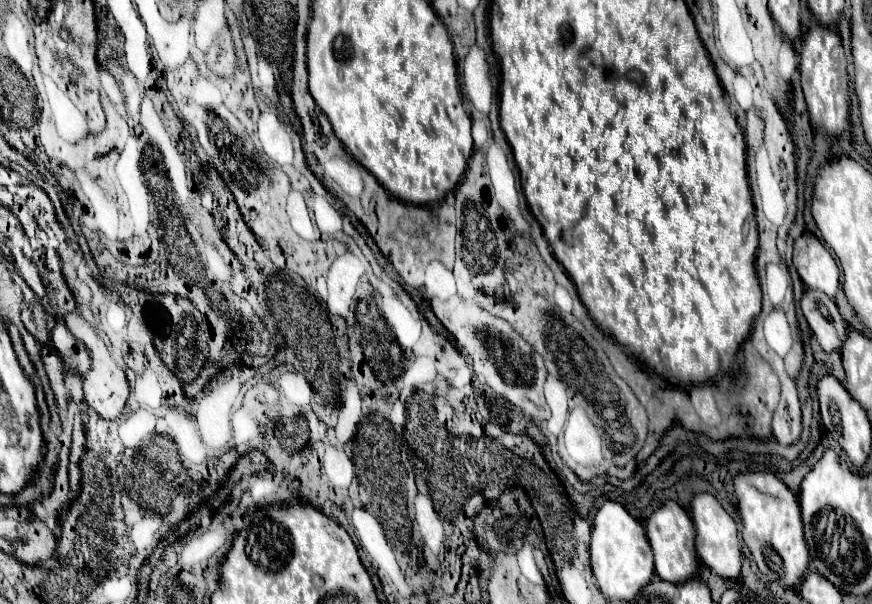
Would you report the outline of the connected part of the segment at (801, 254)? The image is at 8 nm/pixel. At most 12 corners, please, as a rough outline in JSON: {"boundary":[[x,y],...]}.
{"boundary":[[814,235],[794,241],[806,287],[834,297],[838,265]]}

